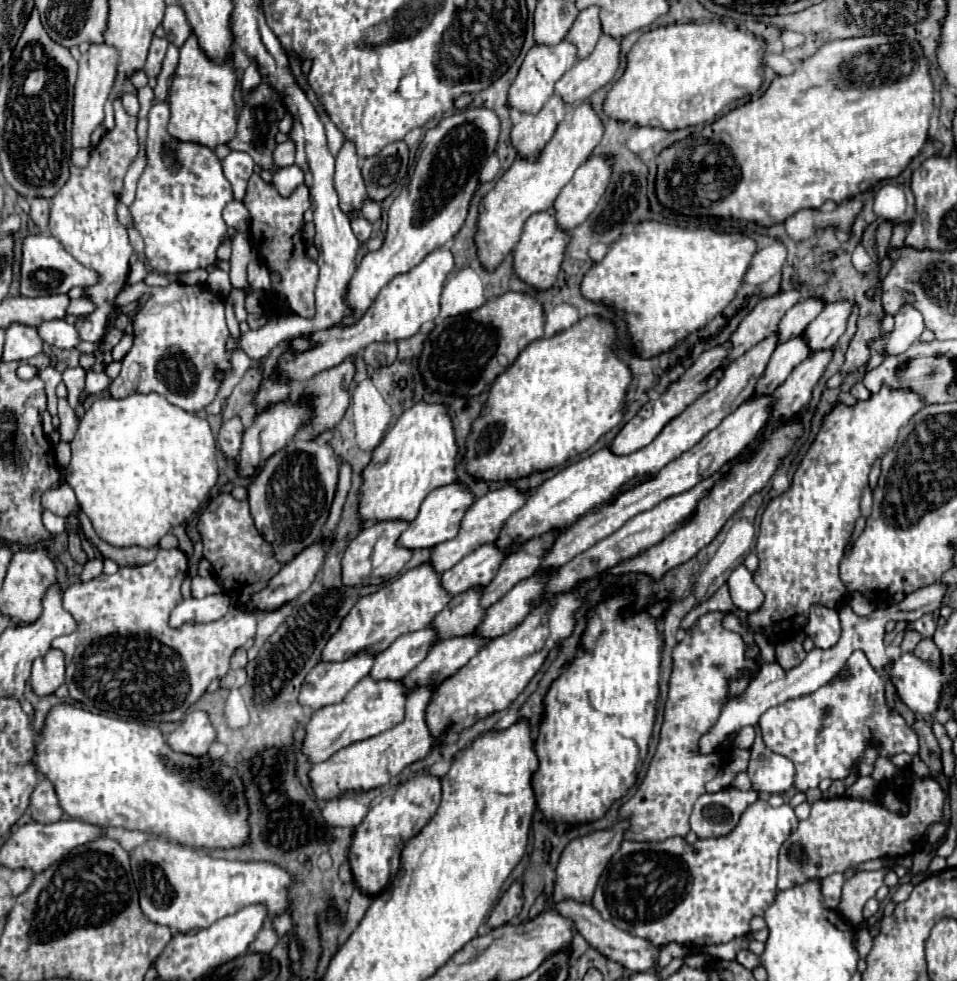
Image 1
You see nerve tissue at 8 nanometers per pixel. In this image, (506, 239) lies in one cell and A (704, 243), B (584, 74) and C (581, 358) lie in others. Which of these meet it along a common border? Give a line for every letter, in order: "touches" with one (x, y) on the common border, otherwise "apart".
A: apart
B: touches (579, 102)
C: apart

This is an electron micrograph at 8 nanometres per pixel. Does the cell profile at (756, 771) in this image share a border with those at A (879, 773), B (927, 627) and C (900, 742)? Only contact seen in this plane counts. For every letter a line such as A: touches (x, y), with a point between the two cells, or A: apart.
A: apart
B: apart
C: touches (779, 754)

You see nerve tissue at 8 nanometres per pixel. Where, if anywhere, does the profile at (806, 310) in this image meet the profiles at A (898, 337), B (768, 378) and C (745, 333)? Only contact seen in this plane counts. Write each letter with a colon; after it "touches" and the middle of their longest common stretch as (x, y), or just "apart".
A: apart
B: touches (791, 338)
C: touches (786, 312)

